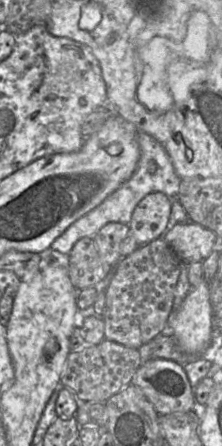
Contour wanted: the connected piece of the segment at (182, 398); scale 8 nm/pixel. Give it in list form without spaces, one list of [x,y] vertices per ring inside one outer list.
[[[171,359],[143,360],[132,384],[138,386],[159,415],[193,410],[195,396],[184,367]]]

